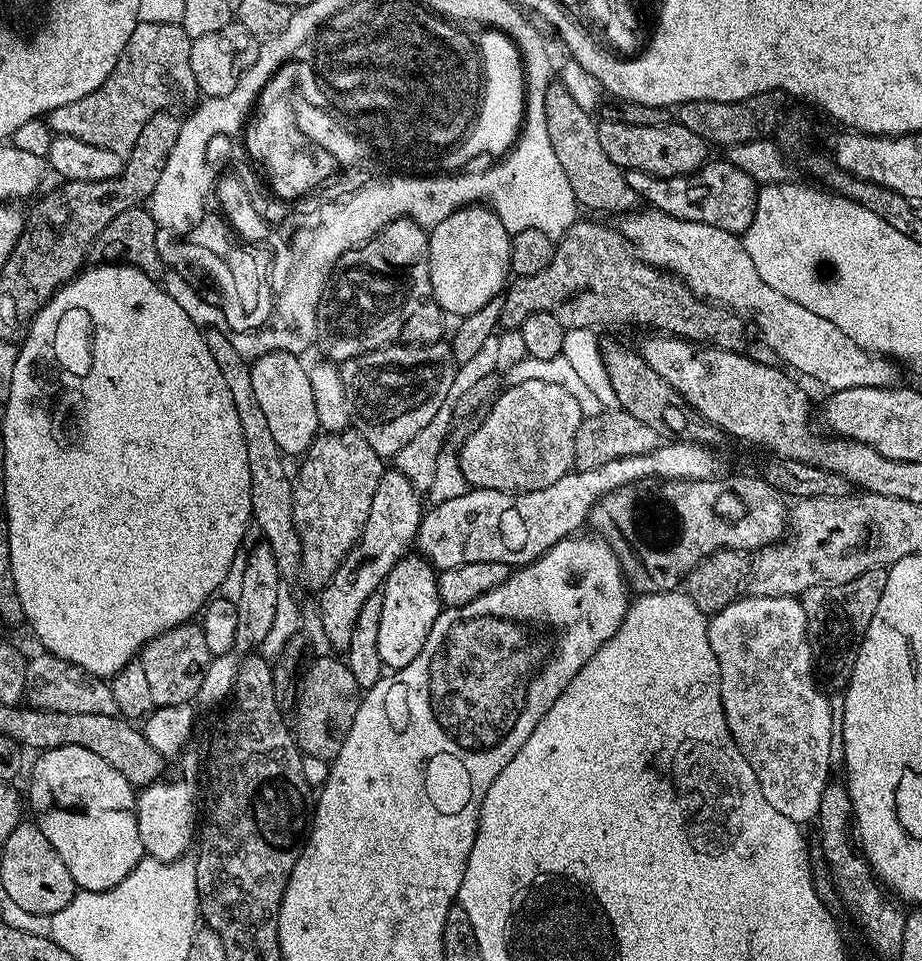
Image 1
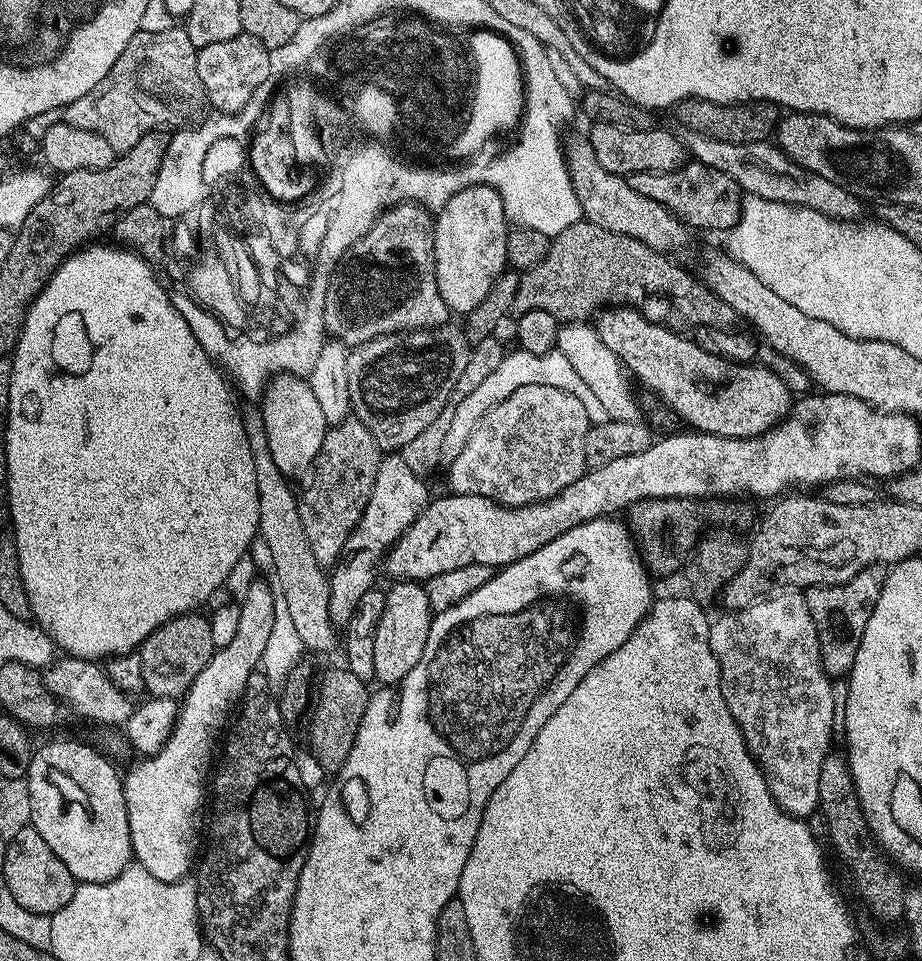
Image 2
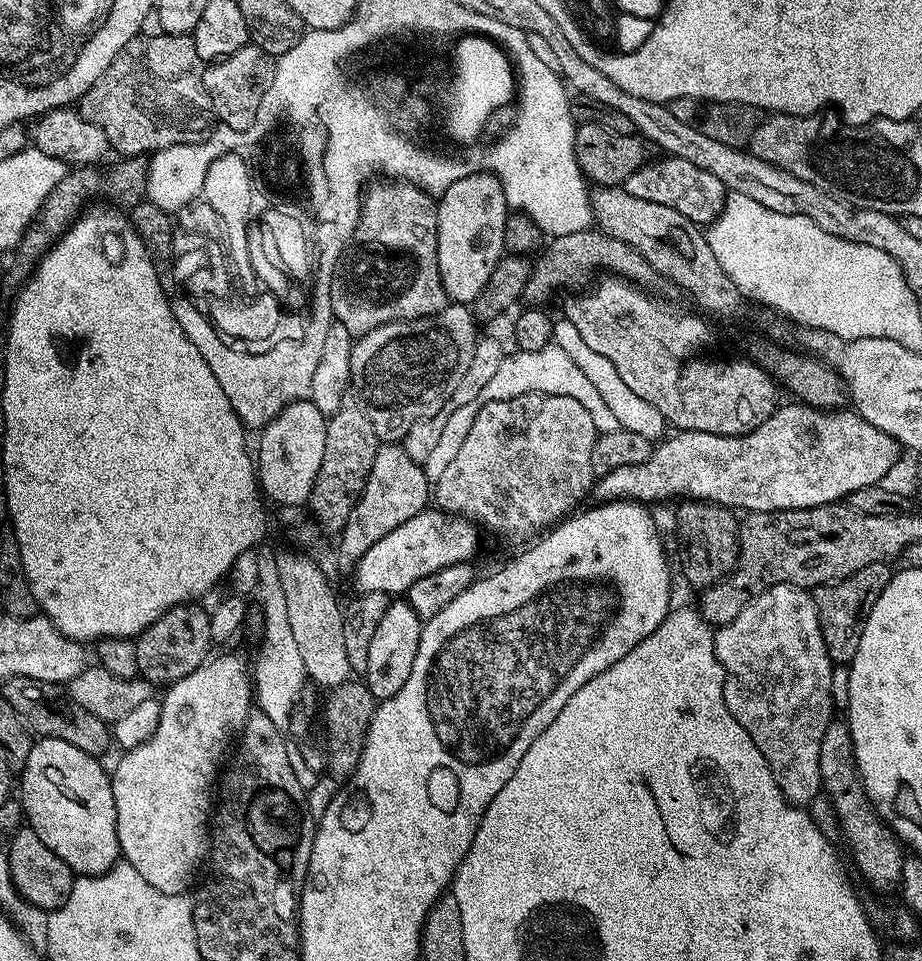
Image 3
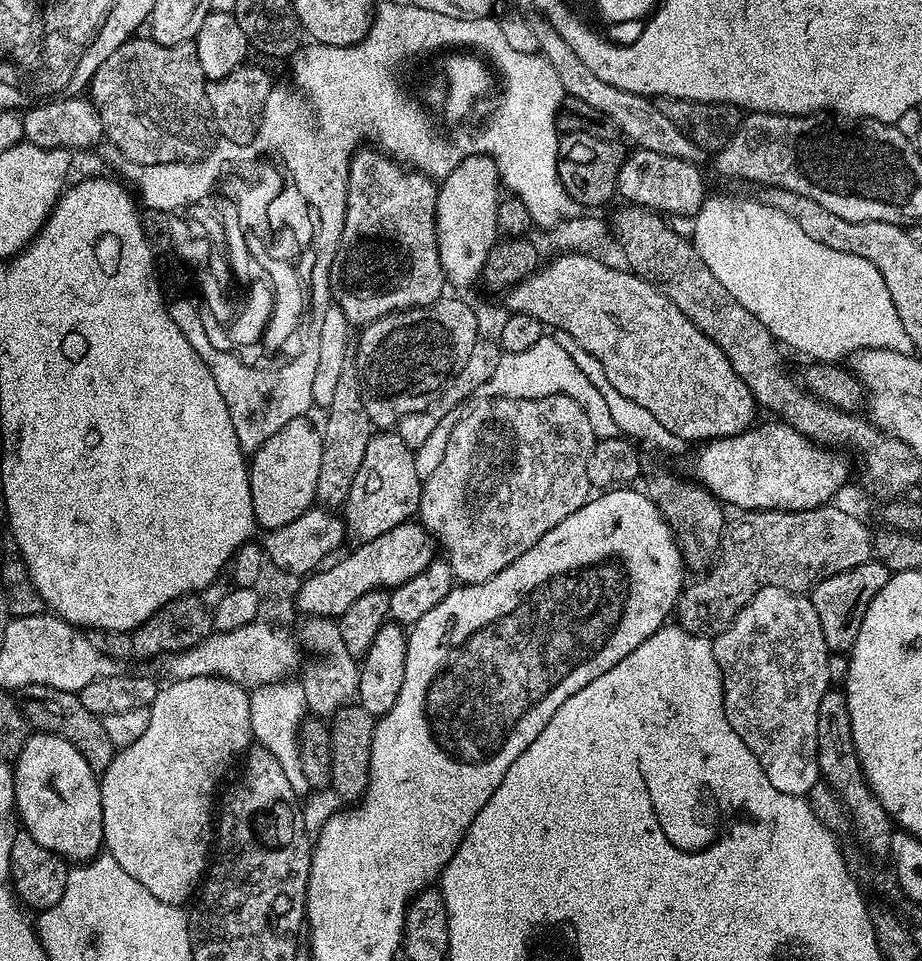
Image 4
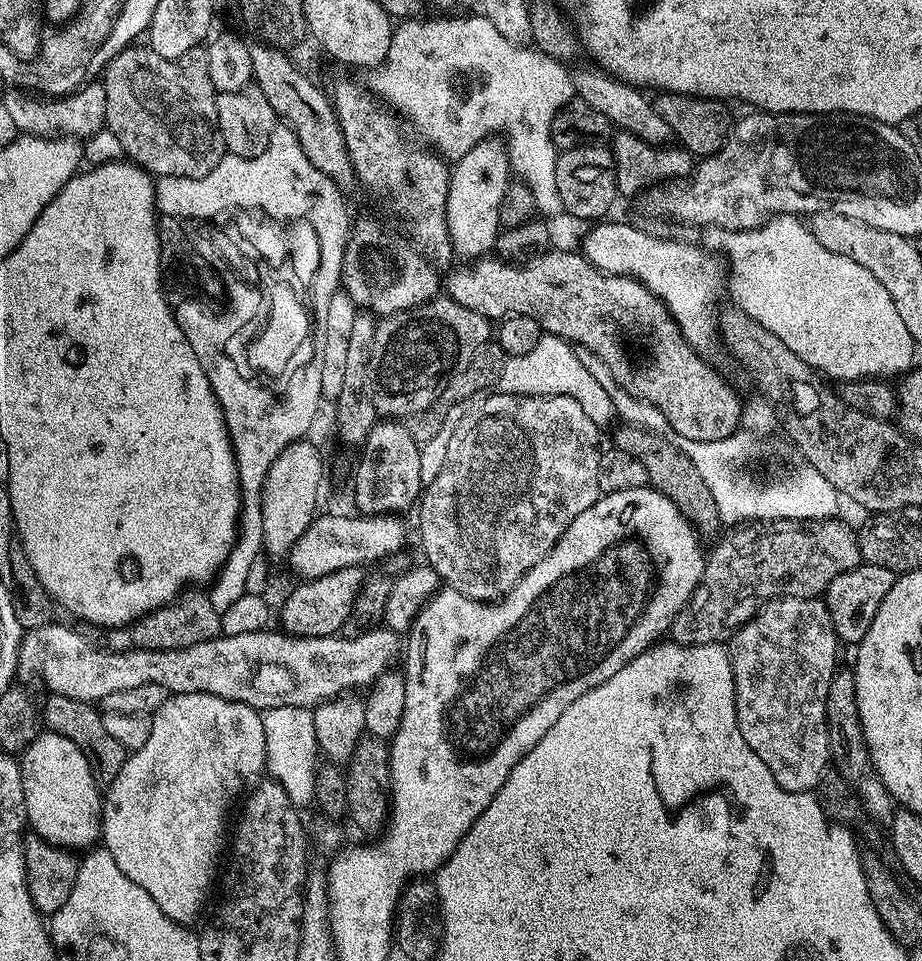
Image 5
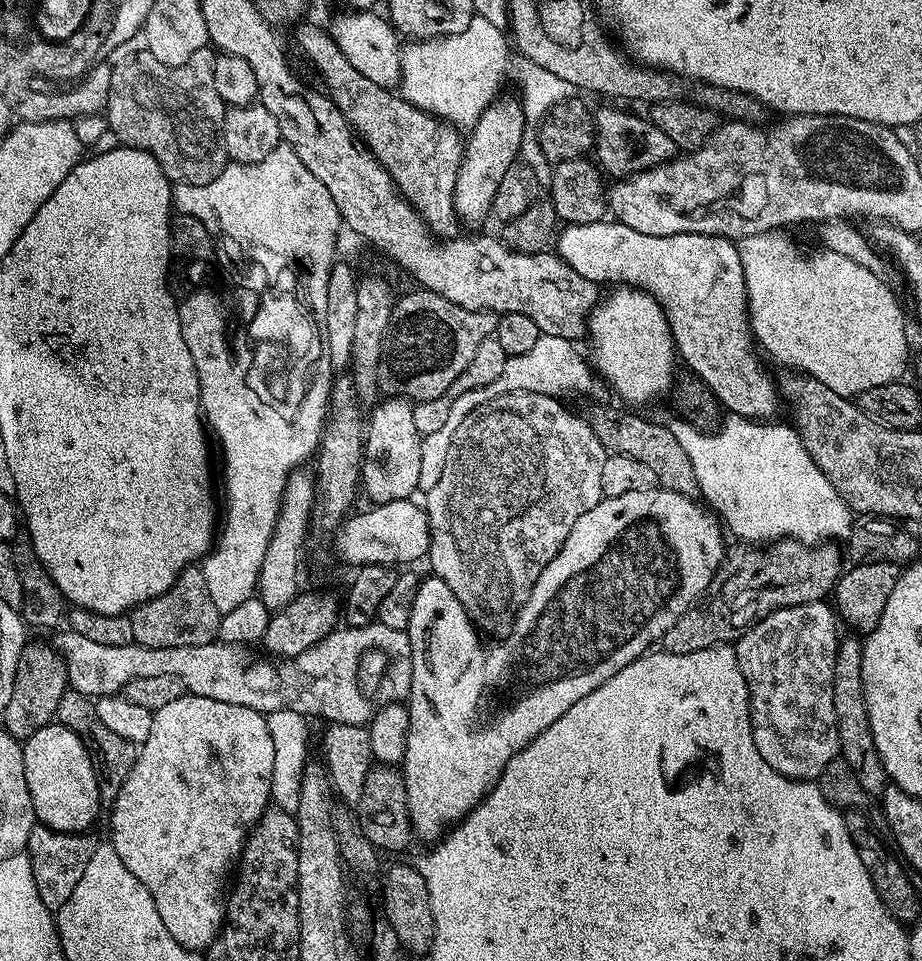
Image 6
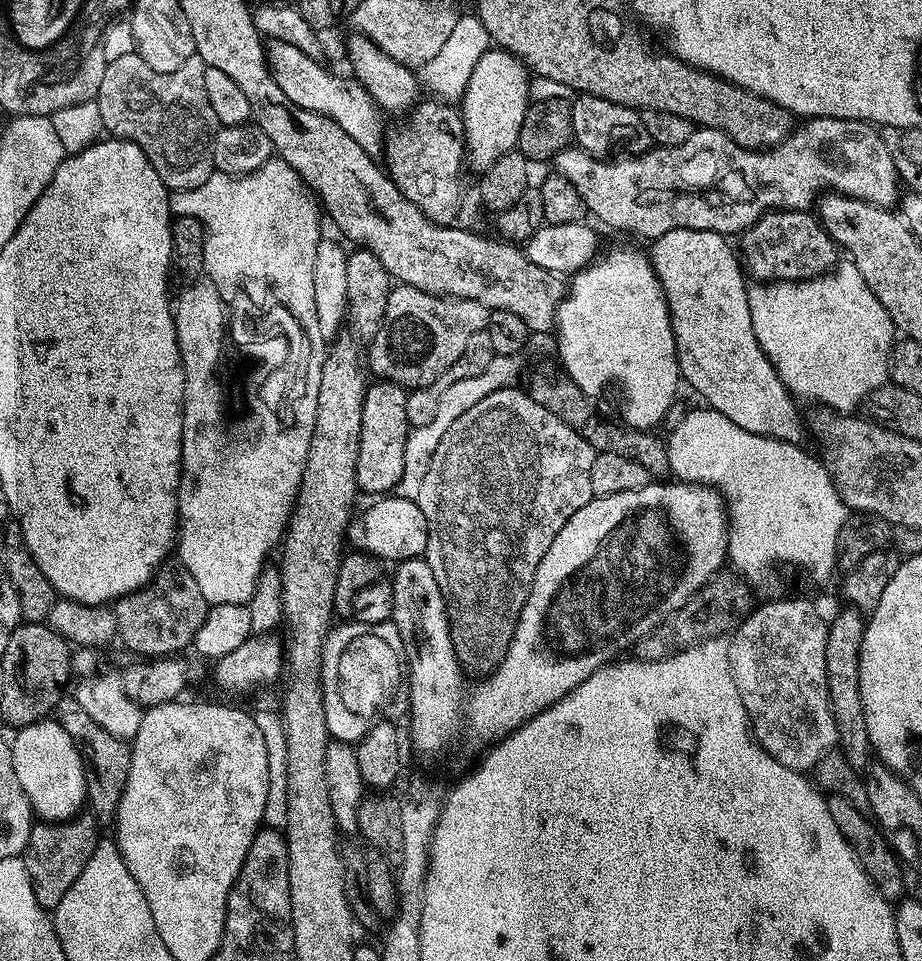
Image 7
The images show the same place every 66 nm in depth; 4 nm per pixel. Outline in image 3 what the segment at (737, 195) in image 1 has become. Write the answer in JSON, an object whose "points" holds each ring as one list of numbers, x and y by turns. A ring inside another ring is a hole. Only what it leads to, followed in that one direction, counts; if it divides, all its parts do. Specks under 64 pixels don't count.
{"points":[[665,155,664,160,653,159,642,165,630,178,623,182,623,188,634,198,642,198,642,202,654,202,658,206,670,206,670,210,678,210,690,222,707,226,717,220,724,209,726,189,724,184,710,174,710,170,701,170,694,162,686,162,686,158]]}

